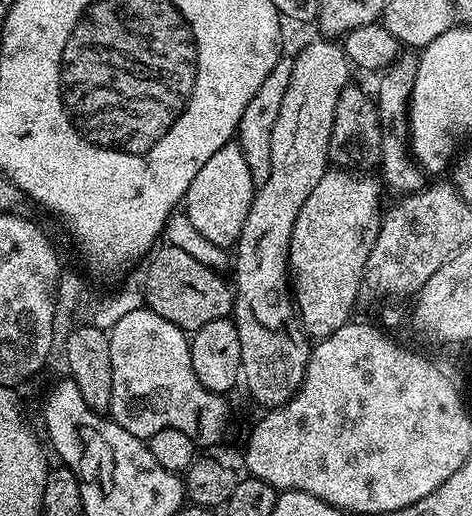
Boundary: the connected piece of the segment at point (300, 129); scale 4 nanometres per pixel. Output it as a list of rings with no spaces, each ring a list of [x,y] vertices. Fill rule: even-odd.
[[[334,41],[322,42],[326,43],[310,43],[299,55],[293,56],[292,81],[288,81],[288,93],[284,93],[284,101],[280,104],[280,117],[276,117],[276,125],[272,125],[272,173],[268,173],[268,181],[264,181],[264,185],[254,192],[252,209],[248,209],[248,221],[244,221],[244,229],[236,244],[238,260],[235,258],[232,263],[232,283],[236,288],[232,318],[240,333],[240,379],[244,387],[246,383],[251,397],[262,409],[280,407],[298,392],[312,346],[287,291],[290,238],[300,205],[308,201],[308,193],[316,189],[316,181],[320,181],[328,169],[336,101],[338,94],[351,82],[352,72],[352,64],[341,46]]]

